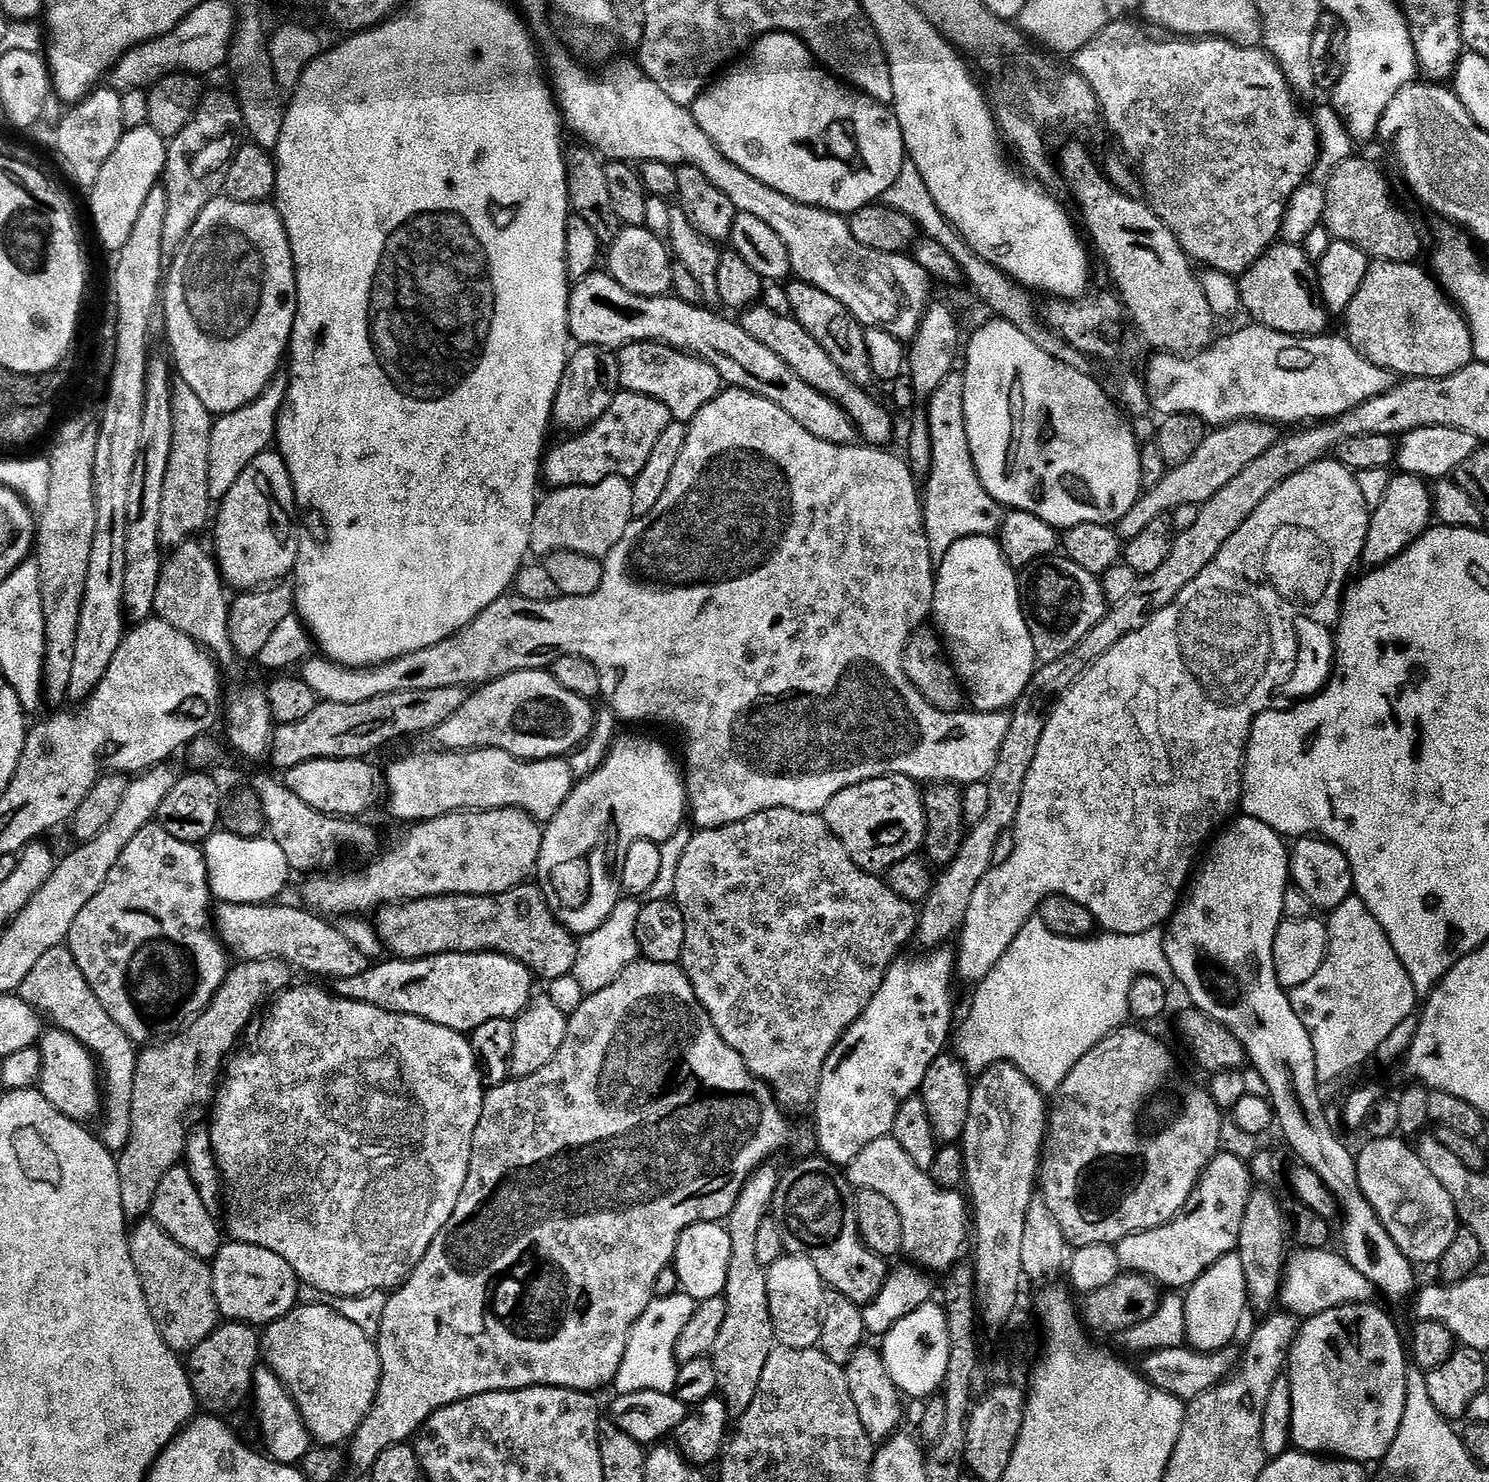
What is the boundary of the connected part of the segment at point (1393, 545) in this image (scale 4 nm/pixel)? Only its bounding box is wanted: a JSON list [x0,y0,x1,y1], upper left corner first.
[1363,475,1433,569]

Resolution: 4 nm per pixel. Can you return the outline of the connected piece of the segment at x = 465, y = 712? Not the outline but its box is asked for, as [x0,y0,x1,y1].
[434,668,594,760]

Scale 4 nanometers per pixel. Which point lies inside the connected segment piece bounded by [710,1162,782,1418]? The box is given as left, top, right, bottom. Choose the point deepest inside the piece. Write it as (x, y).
(747, 1338)

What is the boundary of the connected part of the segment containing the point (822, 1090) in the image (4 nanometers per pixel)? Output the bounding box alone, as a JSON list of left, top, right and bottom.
[814,946,958,1166]

